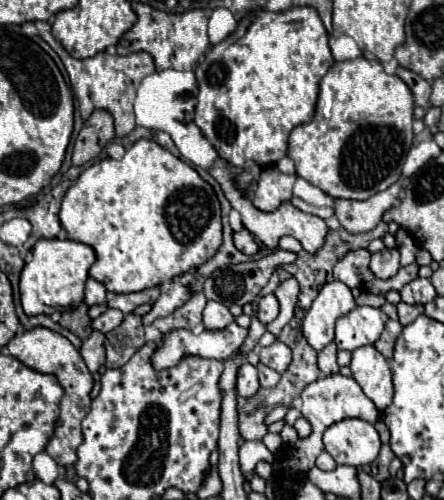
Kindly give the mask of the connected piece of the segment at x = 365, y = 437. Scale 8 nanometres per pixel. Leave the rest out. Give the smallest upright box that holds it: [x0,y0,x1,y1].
[323,418,381,468]

